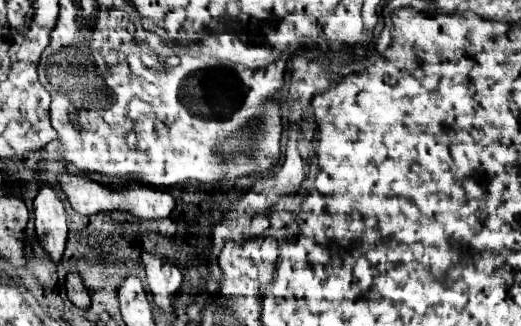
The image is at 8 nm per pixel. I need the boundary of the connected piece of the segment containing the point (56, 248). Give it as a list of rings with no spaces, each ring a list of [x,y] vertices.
[[[40,184],[40,190],[34,198],[34,218],[40,244],[54,260],[60,260],[68,236],[66,210],[64,204],[58,202],[58,196],[54,194],[54,188],[50,184]]]

